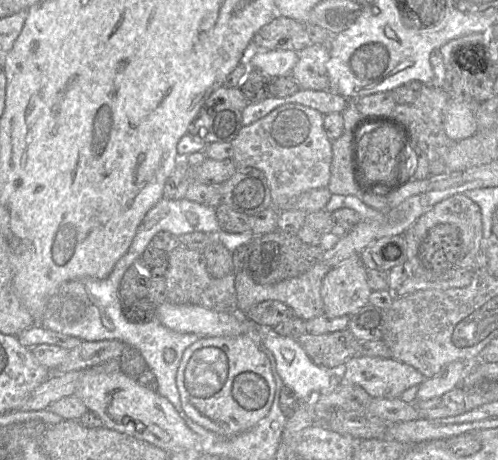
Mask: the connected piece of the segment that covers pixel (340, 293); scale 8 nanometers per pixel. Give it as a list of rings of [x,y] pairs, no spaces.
[[[351,256],[332,267],[322,281],[324,315],[351,316],[369,303],[371,292],[366,267],[359,256]]]

